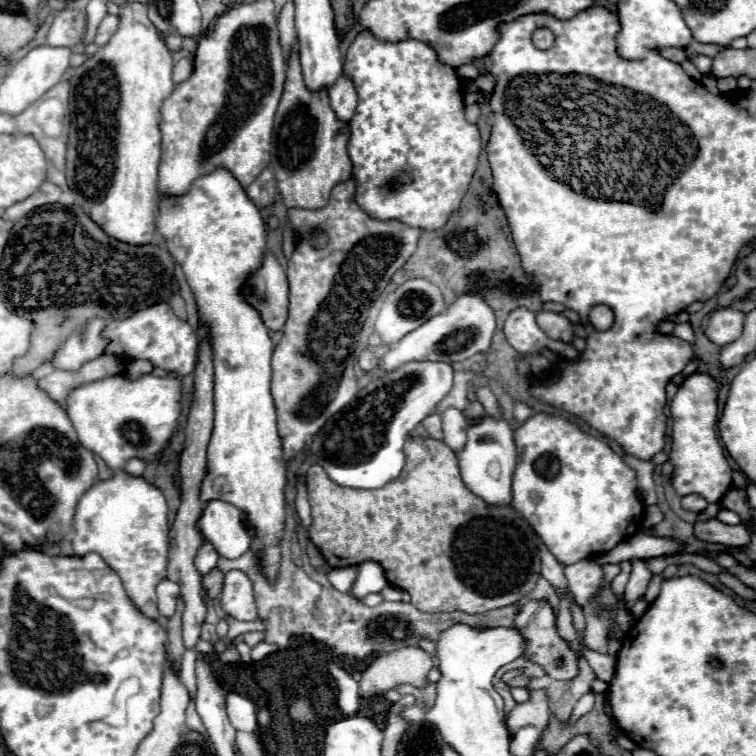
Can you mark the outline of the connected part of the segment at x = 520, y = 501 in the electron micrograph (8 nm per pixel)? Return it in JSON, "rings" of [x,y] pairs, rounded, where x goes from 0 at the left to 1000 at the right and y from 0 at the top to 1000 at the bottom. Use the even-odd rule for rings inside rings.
{"rings":[[[709,546],[698,552],[680,570],[680,581],[685,594],[685,612],[677,634],[677,671],[704,694],[704,700],[720,716],[725,729],[743,747],[757,747],[767,739],[780,739],[786,734],[794,737],[804,726],[810,726],[810,721],[815,721],[839,702],[841,689],[852,676],[849,663],[841,657],[844,655],[841,623],[833,620],[823,610],[823,604],[807,594],[807,589],[799,581],[772,573],[754,554],[730,546]],[[720,599],[730,599],[741,610],[741,626],[733,634],[720,634],[706,626],[706,610]]]}

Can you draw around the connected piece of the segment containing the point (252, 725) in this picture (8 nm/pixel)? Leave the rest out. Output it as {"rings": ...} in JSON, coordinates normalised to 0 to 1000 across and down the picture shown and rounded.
{"rings":[[[299,917],[296,925],[299,925],[299,940],[304,948],[304,956],[317,967],[336,970],[341,964],[336,930],[315,917]]]}

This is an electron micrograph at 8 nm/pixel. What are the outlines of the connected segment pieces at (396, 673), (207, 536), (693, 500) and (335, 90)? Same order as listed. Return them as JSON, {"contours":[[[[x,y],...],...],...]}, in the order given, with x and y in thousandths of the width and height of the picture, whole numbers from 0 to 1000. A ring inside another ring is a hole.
{"contours":[[[[532,856],[532,858],[524,858],[519,864],[511,864],[511,866],[500,866],[489,880],[487,885],[479,890],[479,898],[476,898],[476,922],[495,922],[495,919],[508,919],[511,914],[526,909],[526,906],[548,906],[553,911],[561,911],[566,906],[566,888],[574,882],[574,874],[571,869],[558,861],[556,856]]],[[[291,660],[272,665],[259,697],[270,716],[280,718],[288,734],[299,739],[317,737],[336,716],[336,700],[325,697],[323,676],[315,676],[310,668]]],[[[907,655],[907,657],[902,657],[902,673],[907,673],[907,676],[923,679],[923,676],[931,676],[934,668],[937,665],[926,655]]],[[[455,99],[447,104],[447,110],[434,120],[437,128],[437,142],[442,147],[442,152],[452,160],[452,163],[463,163],[468,144],[471,144],[471,120],[463,110],[463,104],[458,104]]]]}

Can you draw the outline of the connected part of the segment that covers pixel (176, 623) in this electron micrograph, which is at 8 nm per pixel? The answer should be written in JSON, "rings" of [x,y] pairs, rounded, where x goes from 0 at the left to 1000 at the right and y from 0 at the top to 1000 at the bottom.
{"rings":[[[235,792],[235,803],[233,811],[225,816],[222,821],[222,864],[225,864],[225,874],[228,882],[235,888],[238,882],[238,872],[241,864],[246,861],[243,851],[241,851],[241,808],[243,808],[243,795]]]}

